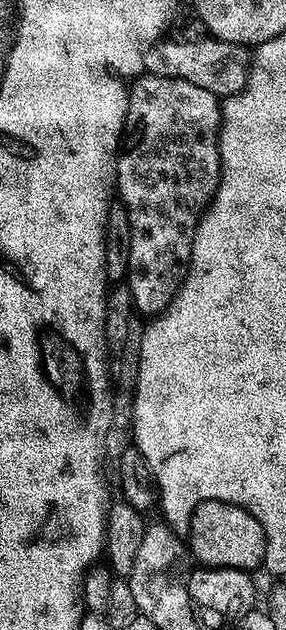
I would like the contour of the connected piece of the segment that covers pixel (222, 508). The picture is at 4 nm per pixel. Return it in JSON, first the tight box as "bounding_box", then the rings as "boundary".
{"bounding_box":[189,500,267,572],"boundary":[[[209,500],[197,504],[191,517],[189,531],[189,554],[200,567],[217,570],[245,570],[255,572],[263,566],[263,557],[267,551],[265,532],[261,524],[249,512],[232,502]]]}

